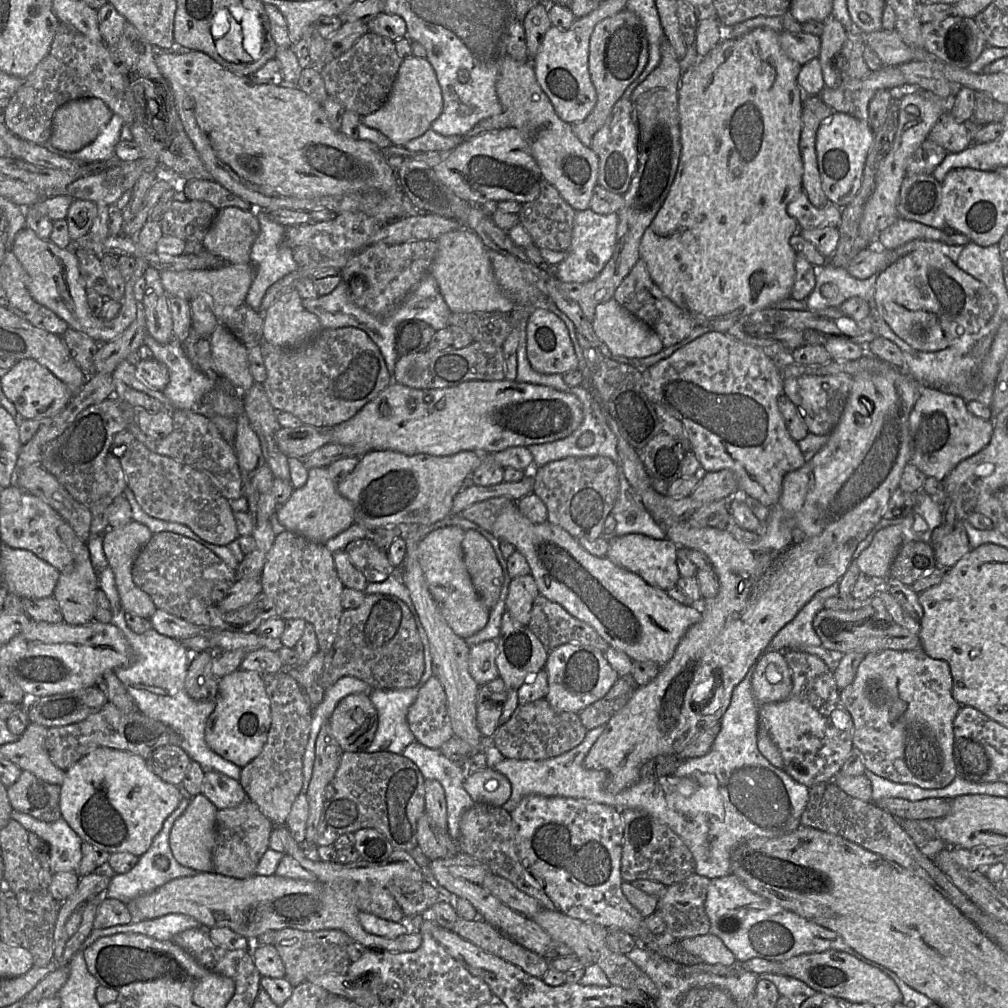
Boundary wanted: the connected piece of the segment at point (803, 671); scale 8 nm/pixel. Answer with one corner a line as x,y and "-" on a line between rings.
798,650
782,651
792,674
792,690
787,699
758,708
759,727
765,728
778,747
783,769
795,781
811,788
829,782
839,773
853,749
853,720
843,706
834,675
819,657

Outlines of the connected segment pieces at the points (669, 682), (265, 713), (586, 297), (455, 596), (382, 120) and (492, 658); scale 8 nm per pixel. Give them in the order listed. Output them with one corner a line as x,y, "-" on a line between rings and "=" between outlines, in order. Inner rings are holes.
892,368
886,372
862,372
853,377
853,385
847,398
844,410
838,424
829,434
827,443
806,462
805,465
785,475
782,483
782,491
779,501
770,508
769,516
763,523
758,533
758,539
752,543
745,543
736,540
730,533
720,530
717,527
697,527
688,520
678,520
670,515
664,521
658,523
667,538
679,548
695,549
704,553
716,572
719,579
719,591
711,599
702,600
700,603
701,619
691,626
680,640
673,657
661,667
659,674
647,685
638,686
629,701
609,720
605,725
603,733
593,744
584,759
584,766
587,769
604,770
610,775
608,790
618,793
630,787
639,779
640,769
649,760
654,758
675,758
698,734
719,722
730,705
734,688
743,680
747,672
756,664
758,659
767,651
772,638
791,620
797,613
813,598
818,592
827,588
839,580
846,573
853,560
853,554
858,544
863,541
871,530
881,521
887,509
889,500
894,491
899,487
900,479
907,464
911,459
911,438
909,433
909,416
920,396
921,384
912,378
906,371
899,368
-
857,415
866,416
867,420
863,426
857,425
-
708,680
713,680
714,690
707,702
701,705
693,704
693,695
697,688
=
240,668
223,676
218,681
218,692
215,702
215,709
206,721
205,742
214,753
243,768
261,753
271,726
270,701
262,676
258,672
=
666,38
662,41
660,50
661,60
658,66
631,96
632,119
638,128
638,168
629,189
623,194
623,206
617,212
619,224
612,257
591,281
561,282
561,289
579,304
591,322
596,307
614,298
616,289
640,259
640,243
643,234
663,205
678,169
681,155
678,107
681,66
674,48
=
459,526
438,528
419,542
417,553
431,596
453,632
466,639
485,627
490,610
479,598
465,566
462,550
464,535
465,530
=
411,55
403,59
384,104
375,112
361,116
361,123
383,133
393,145
404,146
424,134
442,110
442,91
433,66
426,58
=
496,640
484,641
469,648
468,668
470,675
478,686
482,686
499,677
496,657

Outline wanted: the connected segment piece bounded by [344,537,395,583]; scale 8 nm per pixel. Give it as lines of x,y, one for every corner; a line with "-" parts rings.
369,537
351,541
344,550
352,564
363,574
368,583
383,582
395,569
388,560
387,552
380,550

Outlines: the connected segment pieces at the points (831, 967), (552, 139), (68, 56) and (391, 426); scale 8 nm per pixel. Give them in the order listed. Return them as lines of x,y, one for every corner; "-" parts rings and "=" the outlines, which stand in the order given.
836,950
794,956
780,962
782,974
801,980
817,993
845,999
852,1003
901,1003
902,994
886,974
854,956
=
508,54
501,63
496,92
509,120
508,127
517,128
529,145
532,156
536,160
542,178
553,185
561,197
576,211
590,208
593,190
598,185
599,159
596,153
585,146
575,135
573,125
563,121
556,113
549,97
539,85
531,61
516,61
=
60,22
49,52
4,108
3,121
8,130
17,137
45,145
50,140
52,120
57,109
69,101
91,97
103,100
114,114
123,119
125,125
130,125
134,121
134,114
126,100
126,78
112,62
106,44
103,41
92,41
74,27
=
509,380
463,382
454,387
416,389
392,382
353,417
332,427
332,443
365,450
392,450
406,455
450,456
463,451
496,453
510,447
528,447
571,435
582,423
579,399
548,386

